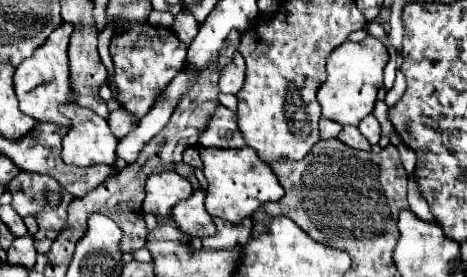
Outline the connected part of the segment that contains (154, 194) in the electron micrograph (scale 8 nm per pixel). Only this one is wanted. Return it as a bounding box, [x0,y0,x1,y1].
[143,171,193,217]

